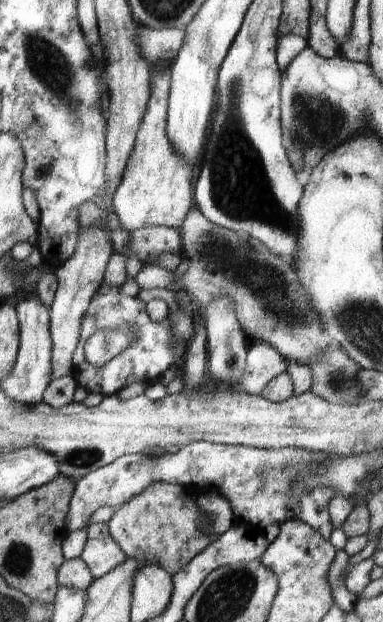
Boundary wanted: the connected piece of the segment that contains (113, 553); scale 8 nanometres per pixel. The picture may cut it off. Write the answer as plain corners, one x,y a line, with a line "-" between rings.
93,524
89,528
89,540
83,560
93,570
95,579
110,575
130,558
110,532
110,524

